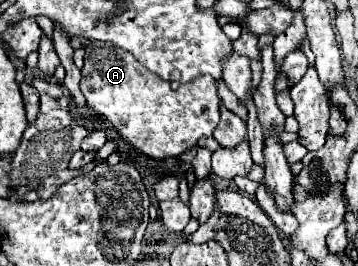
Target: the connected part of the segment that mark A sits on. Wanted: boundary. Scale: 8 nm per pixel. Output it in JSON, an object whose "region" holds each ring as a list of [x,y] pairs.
{"region":[[[90,42],[86,48],[84,56],[84,68],[82,68],[82,82],[80,90],[88,102],[88,106],[102,114],[120,134],[124,140],[128,140],[138,152],[142,152],[148,158],[154,160],[166,160],[166,158],[176,158],[196,146],[198,138],[210,136],[220,120],[220,98],[216,90],[216,80],[212,76],[202,74],[200,78],[194,78],[194,82],[188,82],[180,86],[178,90],[170,90],[168,82],[164,82],[160,76],[154,72],[146,70],[132,54],[126,50],[120,50],[112,46],[112,42]]]}

